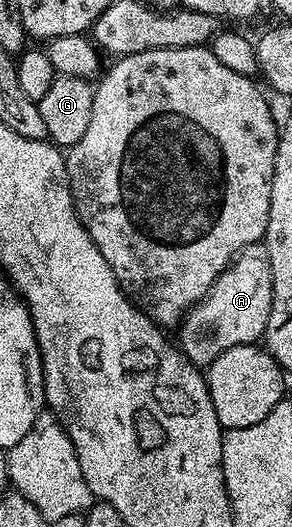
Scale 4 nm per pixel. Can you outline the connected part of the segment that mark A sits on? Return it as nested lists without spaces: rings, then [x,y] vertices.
[[[266,243],[250,244],[247,248],[242,248],[236,254],[231,265],[223,271],[213,282],[213,286],[207,295],[199,303],[194,304],[183,317],[178,325],[179,340],[177,347],[192,364],[196,366],[208,366],[219,354],[225,350],[232,349],[233,346],[242,344],[254,344],[264,339],[267,323],[269,322],[269,310],[273,302],[273,266],[269,266],[269,250]]]

